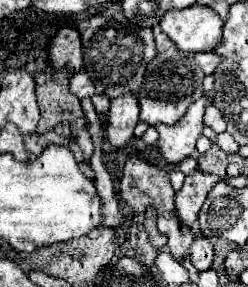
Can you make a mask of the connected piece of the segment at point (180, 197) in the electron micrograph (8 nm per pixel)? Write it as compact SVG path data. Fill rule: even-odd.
M196 169L194 173L186 175L182 189L176 193L176 217L180 221L180 225L184 225L186 229L192 229L198 213L206 201L208 191L220 181L220 177L204 173L200 169Z

